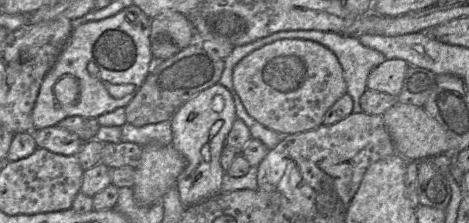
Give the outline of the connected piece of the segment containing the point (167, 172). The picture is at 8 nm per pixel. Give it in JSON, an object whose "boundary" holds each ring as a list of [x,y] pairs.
{"boundary":[[[172,145],[142,147],[132,190],[136,204],[149,207],[161,201],[164,194],[176,185],[186,166],[186,160]]]}

